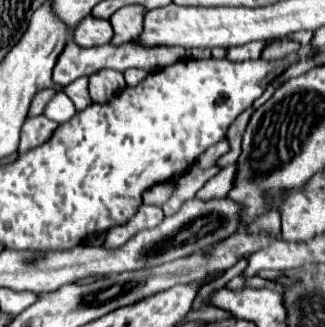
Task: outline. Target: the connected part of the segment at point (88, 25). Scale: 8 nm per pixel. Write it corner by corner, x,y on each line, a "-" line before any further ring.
85,16
79,26
75,26
73,40
79,46
101,46
109,44
113,38
113,28
109,20
101,20
95,16

